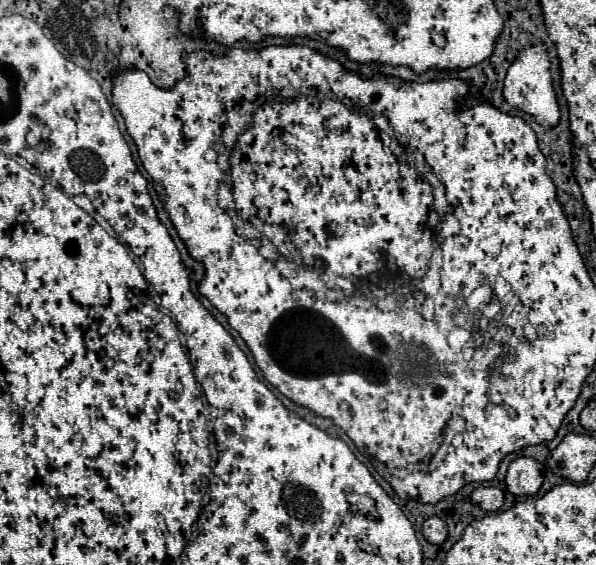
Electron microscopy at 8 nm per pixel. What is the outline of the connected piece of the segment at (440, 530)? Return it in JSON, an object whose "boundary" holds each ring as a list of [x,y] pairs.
{"boundary":[[[431,516],[431,518],[427,518],[427,520],[423,522],[421,532],[423,532],[423,536],[427,538],[427,542],[431,542],[431,544],[435,544],[435,546],[441,546],[441,544],[445,542],[445,538],[447,538],[447,524],[445,524],[441,518]]]}

